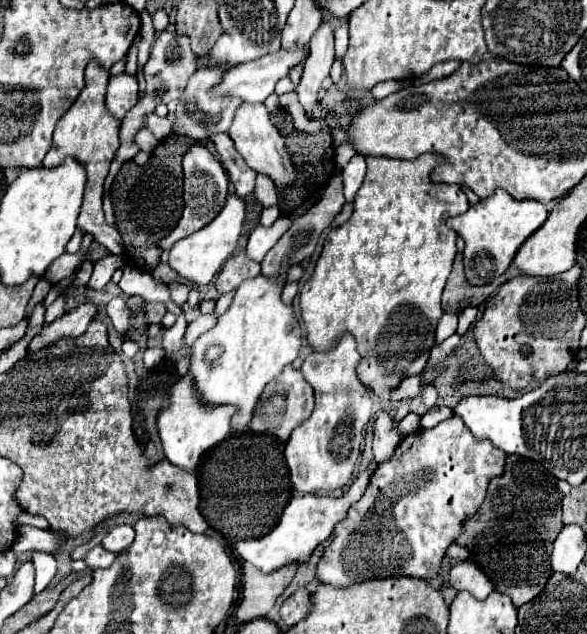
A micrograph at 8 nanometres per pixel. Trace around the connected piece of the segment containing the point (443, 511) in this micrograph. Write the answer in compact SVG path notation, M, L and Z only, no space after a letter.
M456 414L430 430L416 430L408 434L396 446L392 458L378 464L364 496L354 502L348 508L346 518L338 522L334 542L326 548L318 564L318 580L344 588L374 578L436 578L440 574L446 550L460 538L466 520L472 518L482 506L490 480L504 472L504 464L506 454L490 440L478 440Z

